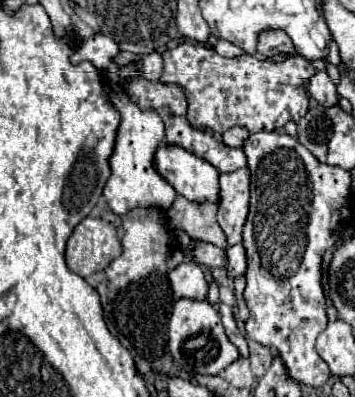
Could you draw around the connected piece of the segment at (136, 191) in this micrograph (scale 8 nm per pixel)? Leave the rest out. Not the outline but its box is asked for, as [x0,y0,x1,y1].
[104,86,178,216]

